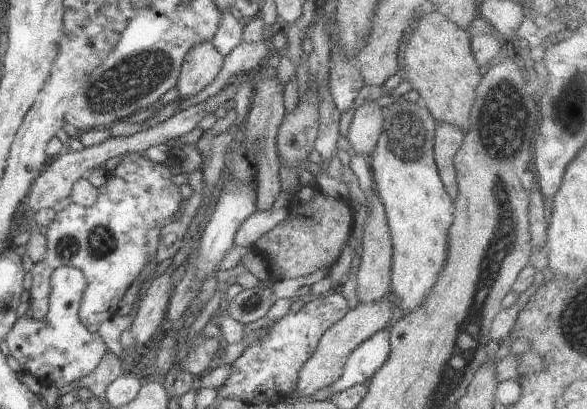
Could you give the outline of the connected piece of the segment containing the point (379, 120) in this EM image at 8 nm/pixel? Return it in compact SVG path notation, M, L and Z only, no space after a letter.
M375 102L361 105L349 125L347 141L359 156L369 158L383 131L383 109Z

